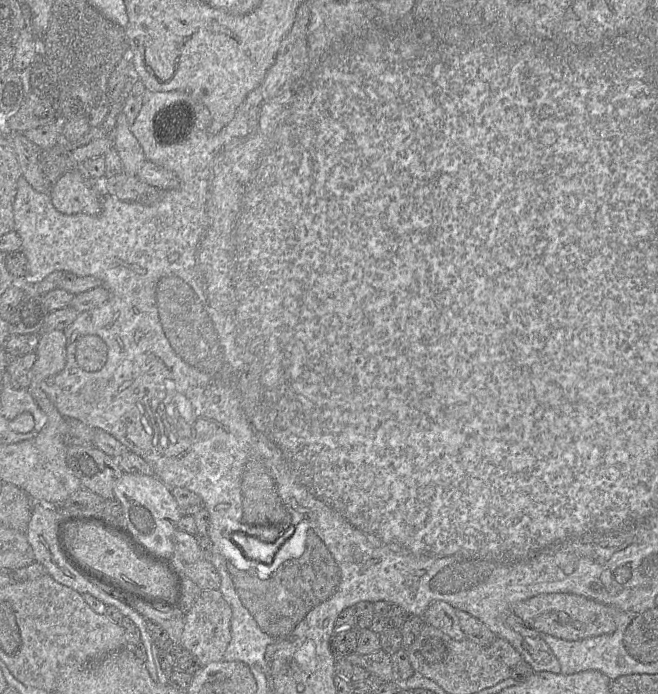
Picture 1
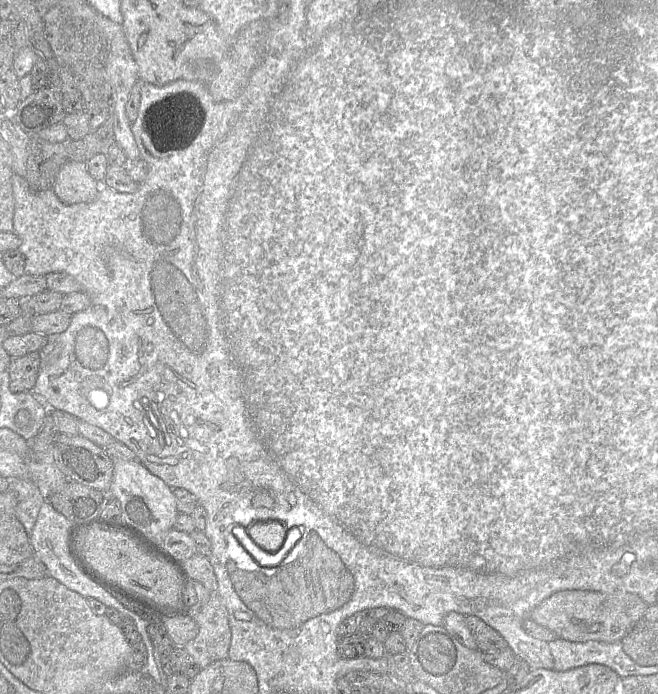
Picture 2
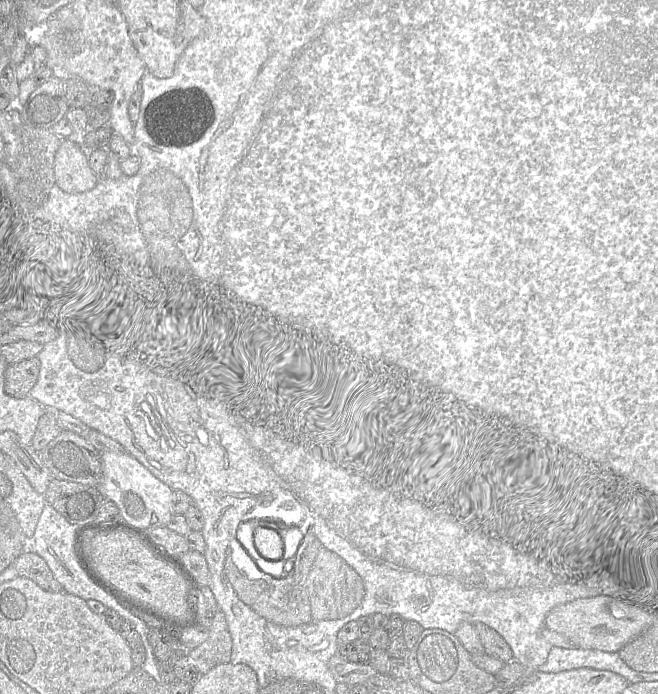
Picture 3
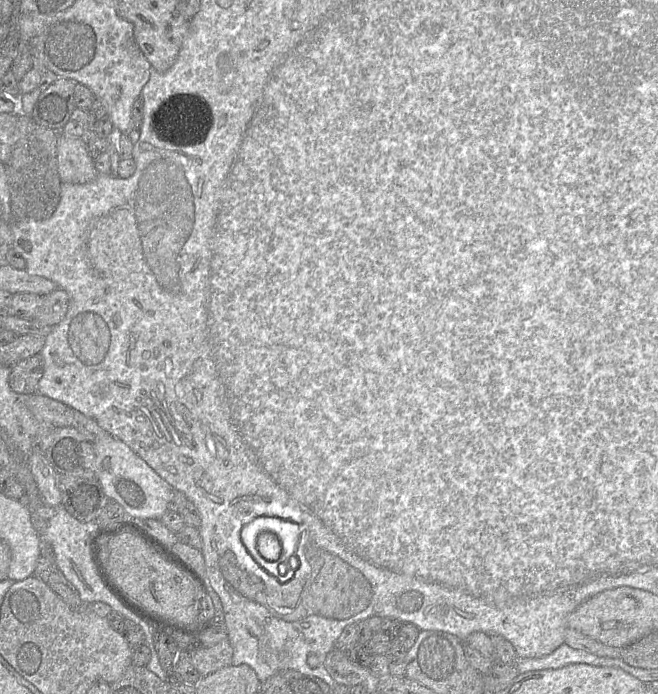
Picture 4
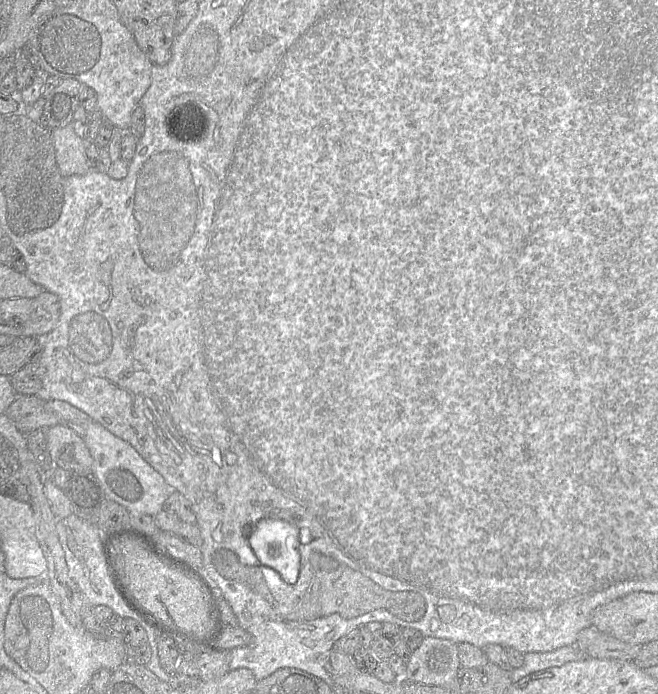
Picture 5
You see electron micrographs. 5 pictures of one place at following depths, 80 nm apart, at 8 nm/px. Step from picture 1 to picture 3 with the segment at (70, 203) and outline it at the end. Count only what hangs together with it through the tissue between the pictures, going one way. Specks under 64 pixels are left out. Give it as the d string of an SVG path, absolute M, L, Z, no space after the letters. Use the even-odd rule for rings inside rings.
M63 139L54 159L55 183L64 192L84 193L92 190L99 177L88 163L88 152L81 140Z

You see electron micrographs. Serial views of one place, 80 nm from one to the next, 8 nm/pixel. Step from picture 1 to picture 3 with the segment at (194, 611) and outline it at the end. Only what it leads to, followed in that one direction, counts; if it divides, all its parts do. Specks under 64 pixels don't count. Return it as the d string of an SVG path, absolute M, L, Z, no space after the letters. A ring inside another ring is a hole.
M218 610L209 625L209 636L201 645L189 650L189 657L201 674L213 667L229 663L232 654L232 638L224 613Z

